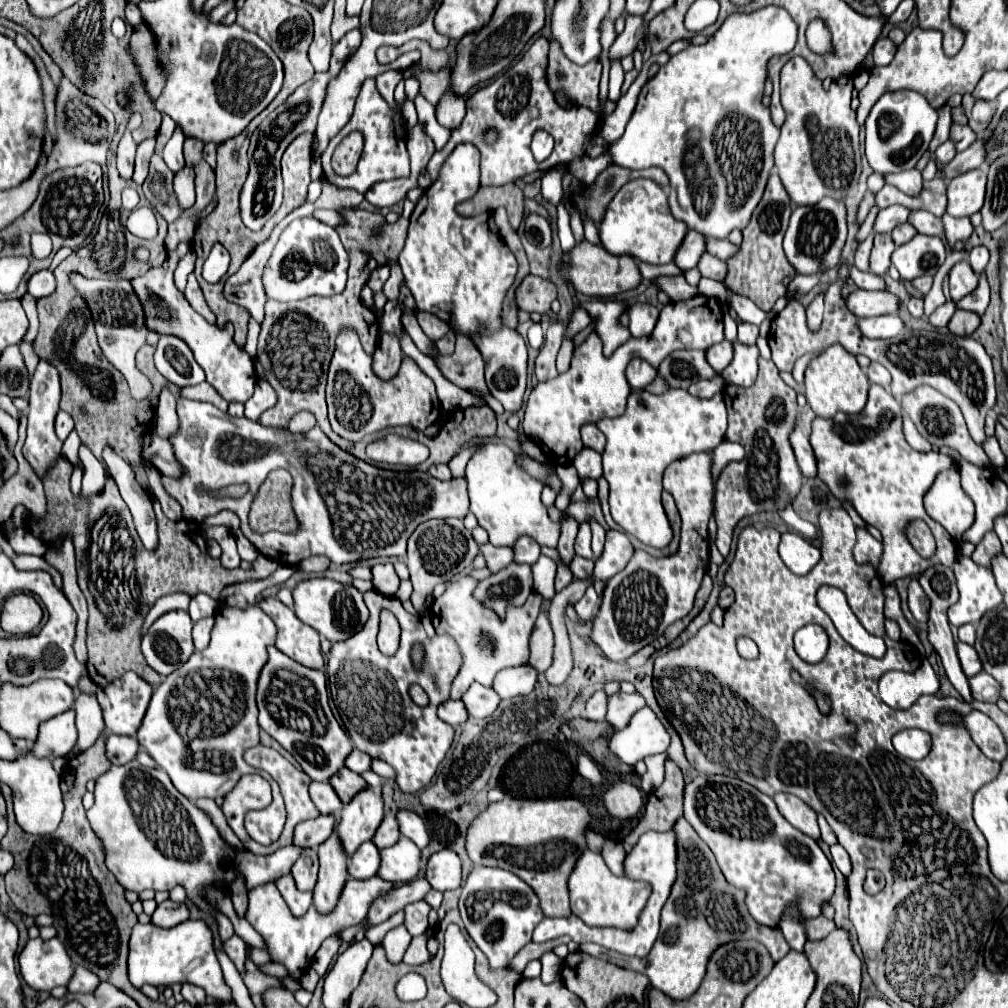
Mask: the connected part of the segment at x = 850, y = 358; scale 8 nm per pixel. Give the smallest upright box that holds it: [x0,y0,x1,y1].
[805,346,869,418]

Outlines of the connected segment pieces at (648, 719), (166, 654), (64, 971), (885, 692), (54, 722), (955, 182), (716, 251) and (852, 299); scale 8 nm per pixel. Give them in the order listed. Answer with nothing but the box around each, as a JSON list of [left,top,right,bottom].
[[609,706,669,766],[141,610,195,676],[19,938,73,992],[879,660,939,710],[31,710,77,758],[947,168,987,218],[705,238,735,260],[845,290,901,318]]

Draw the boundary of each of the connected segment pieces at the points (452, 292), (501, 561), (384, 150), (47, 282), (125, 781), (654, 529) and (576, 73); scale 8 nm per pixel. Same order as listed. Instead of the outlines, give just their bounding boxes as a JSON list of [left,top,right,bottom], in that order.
[[399,144,527,412],[479,544,511,572],[321,80,409,192],[27,270,55,298],[87,760,301,942],[597,390,727,548],[547,40,615,118]]

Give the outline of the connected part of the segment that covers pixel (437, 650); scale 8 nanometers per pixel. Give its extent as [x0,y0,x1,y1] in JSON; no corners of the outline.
[327,592,463,792]

